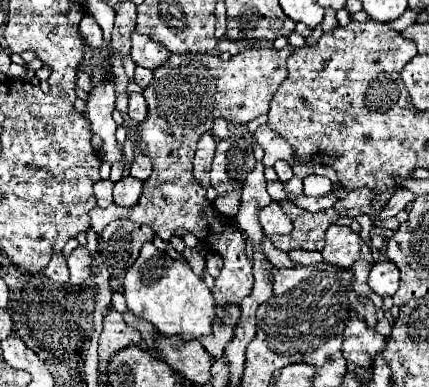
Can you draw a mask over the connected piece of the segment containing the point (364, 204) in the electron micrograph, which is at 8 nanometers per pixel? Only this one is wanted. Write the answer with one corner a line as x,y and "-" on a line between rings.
359,189
359,191
351,191
343,201
337,201
335,203
335,211
339,213
339,217
347,217
347,219
353,219
353,217
357,217
359,213
367,213
367,215
371,215
371,217
375,217
375,215
379,215
379,211
383,209
383,207
379,207
379,209
373,209
373,197
375,197
375,193
371,193
369,189

